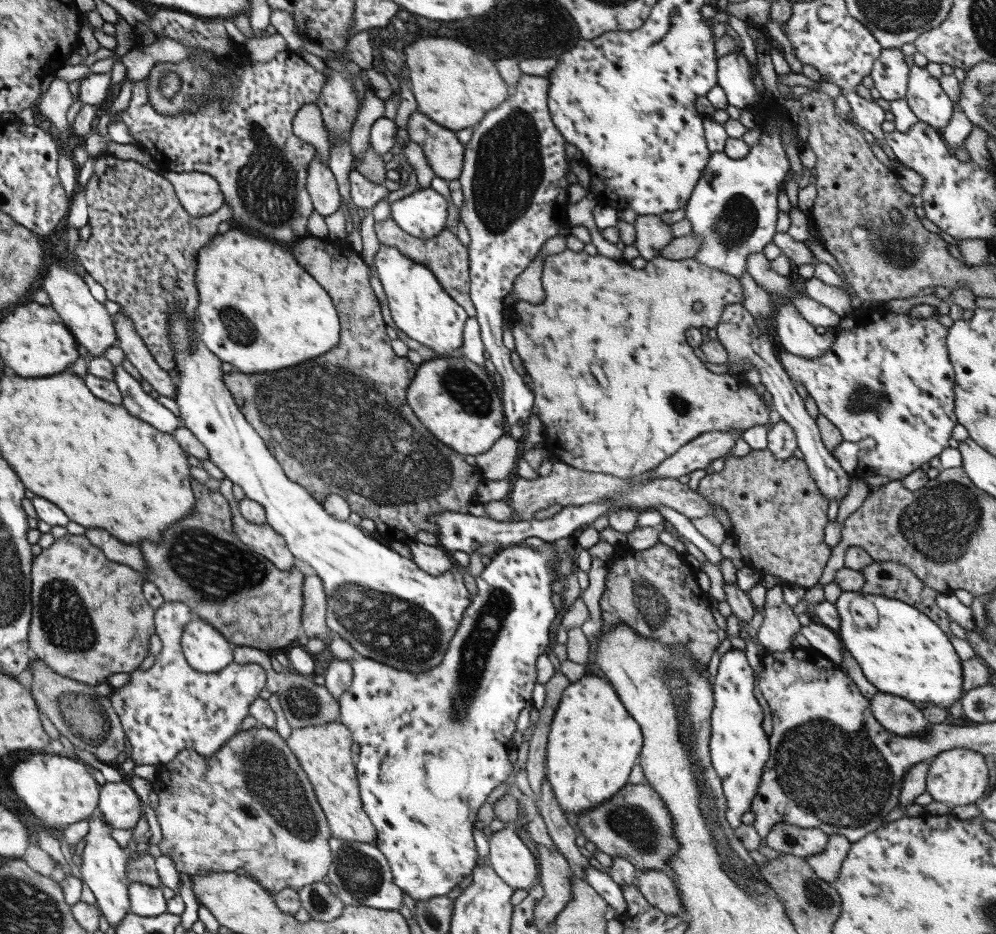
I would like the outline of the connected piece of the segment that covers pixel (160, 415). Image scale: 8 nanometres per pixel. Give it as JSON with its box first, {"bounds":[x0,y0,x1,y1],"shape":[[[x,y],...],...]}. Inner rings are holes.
{"bounds":[115,366,181,432],"shape":[[[115,366],[115,384],[121,392],[121,404],[131,416],[151,424],[153,428],[161,432],[173,432],[181,422],[167,410],[163,408],[157,400],[153,400],[147,392],[141,390],[141,382],[133,380],[123,366]]]}

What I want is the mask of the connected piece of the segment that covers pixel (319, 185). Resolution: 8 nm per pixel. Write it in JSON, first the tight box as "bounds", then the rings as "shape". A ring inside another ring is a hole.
{"bounds":[305,154,341,218],"shape":[[[317,154],[309,164],[305,188],[309,192],[309,198],[311,198],[317,214],[321,214],[325,218],[325,216],[339,212],[341,194],[339,194],[339,188],[337,188],[337,180],[331,174],[331,170],[317,158]]]}

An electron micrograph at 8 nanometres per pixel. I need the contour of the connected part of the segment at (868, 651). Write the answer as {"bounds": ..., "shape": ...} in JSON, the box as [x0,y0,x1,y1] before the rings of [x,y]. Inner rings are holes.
{"bounds":[835,592,965,710],"shape":[[[841,592],[835,608],[841,620],[837,636],[879,694],[889,692],[943,710],[959,702],[965,692],[961,660],[953,652],[947,634],[929,616],[901,600],[861,592]]]}

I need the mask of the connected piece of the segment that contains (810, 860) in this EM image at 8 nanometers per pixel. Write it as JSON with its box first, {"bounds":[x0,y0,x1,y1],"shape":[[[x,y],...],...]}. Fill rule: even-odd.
{"bounds":[805,836,851,884],"shape":[[[831,836],[821,854],[807,856],[805,860],[821,880],[827,880],[829,884],[833,884],[841,870],[841,862],[845,860],[849,852],[849,846],[851,844],[847,842],[845,836]]]}

